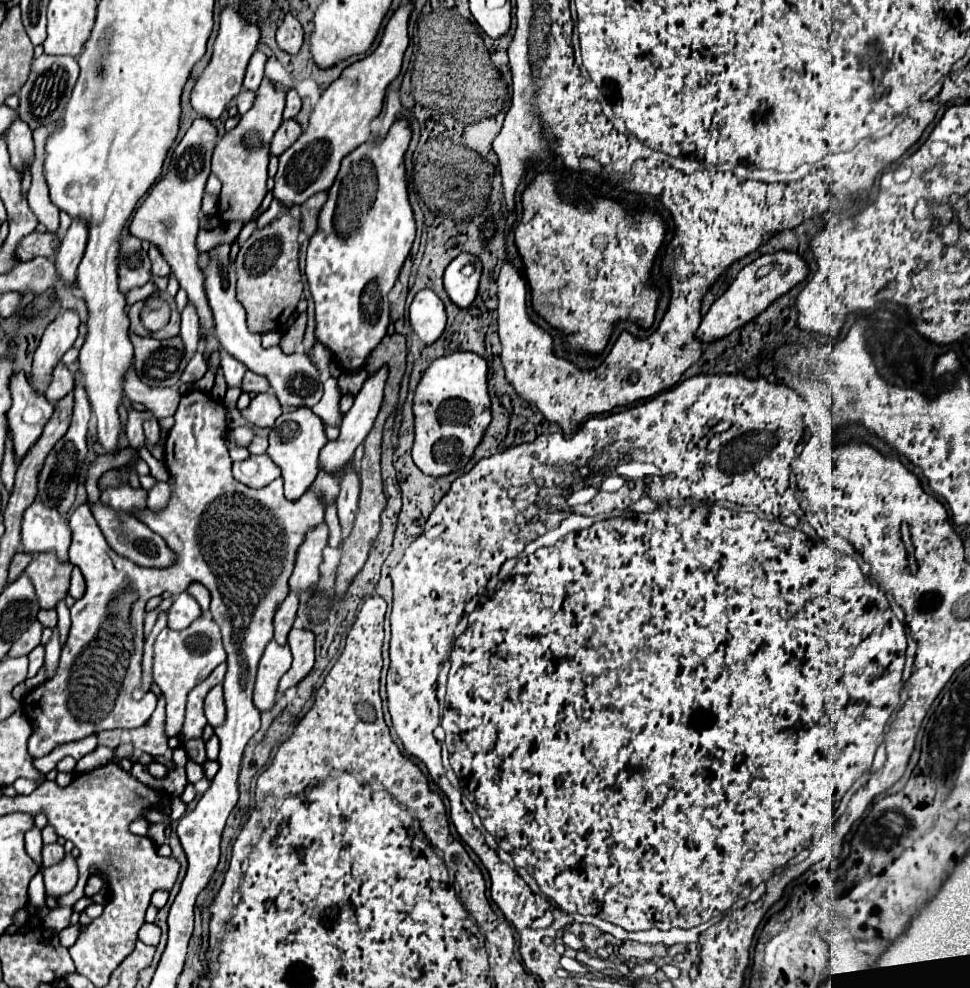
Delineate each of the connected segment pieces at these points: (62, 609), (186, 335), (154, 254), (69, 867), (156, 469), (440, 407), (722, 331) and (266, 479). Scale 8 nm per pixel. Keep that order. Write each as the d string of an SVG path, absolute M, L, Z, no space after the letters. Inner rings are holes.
M60 600L58 606L58 628L60 628L60 640L64 642L66 636L68 636L68 630L70 630L70 610L66 606L66 600Z
M186 306L182 310L182 330L180 330L180 338L184 342L186 348L186 358L190 360L196 352L198 340L200 340L200 322L198 322L198 314L194 310L194 306Z
M150 246L148 254L150 254L150 260L152 260L152 276L168 276L170 274L170 264L164 260L160 248Z
M66 854L66 858L60 864L44 868L42 874L44 874L44 884L46 884L46 896L58 900L76 886L76 880L78 880L76 860L72 854Z
M145 446L139 448L140 458L143 459L150 468L150 474L160 482L166 482L169 478L169 472L163 461L153 458Z
M452 352L436 358L422 374L416 388L414 418L416 438L412 458L416 466L428 476L448 476L450 472L464 468L492 422L488 362L474 352Z
M778 250L774 254L764 254L764 256L756 258L752 264L744 266L738 272L738 276L730 284L730 288L712 304L708 314L702 318L702 324L700 324L696 336L706 344L728 336L732 330L744 326L746 322L756 318L760 312L764 312L778 296L786 294L790 288L794 288L798 282L802 282L808 276L808 272L810 272L808 262L798 252L792 252L792 250ZM768 262L778 262L778 268L760 276L760 268Z
M250 456L242 462L234 462L234 478L246 486L262 488L280 476L278 466L266 456Z

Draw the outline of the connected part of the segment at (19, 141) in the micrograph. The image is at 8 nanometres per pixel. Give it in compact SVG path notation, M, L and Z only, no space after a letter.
M16 120L10 128L8 128L8 150L10 150L10 160L12 166L20 172L20 176L24 174L24 166L34 162L34 138L32 138L32 130L26 122Z

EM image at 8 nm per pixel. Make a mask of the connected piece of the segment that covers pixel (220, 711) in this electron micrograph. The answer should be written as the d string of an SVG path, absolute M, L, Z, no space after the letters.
M222 684L214 686L206 700L204 700L204 712L206 720L210 726L220 726L226 720L226 706L224 706L224 694L222 694Z

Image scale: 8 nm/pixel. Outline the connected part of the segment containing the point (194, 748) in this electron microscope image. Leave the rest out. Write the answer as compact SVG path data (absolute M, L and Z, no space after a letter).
M190 740L190 742L184 742L184 750L188 752L188 758L198 762L198 764L204 764L208 758L206 758L206 742L204 740Z

